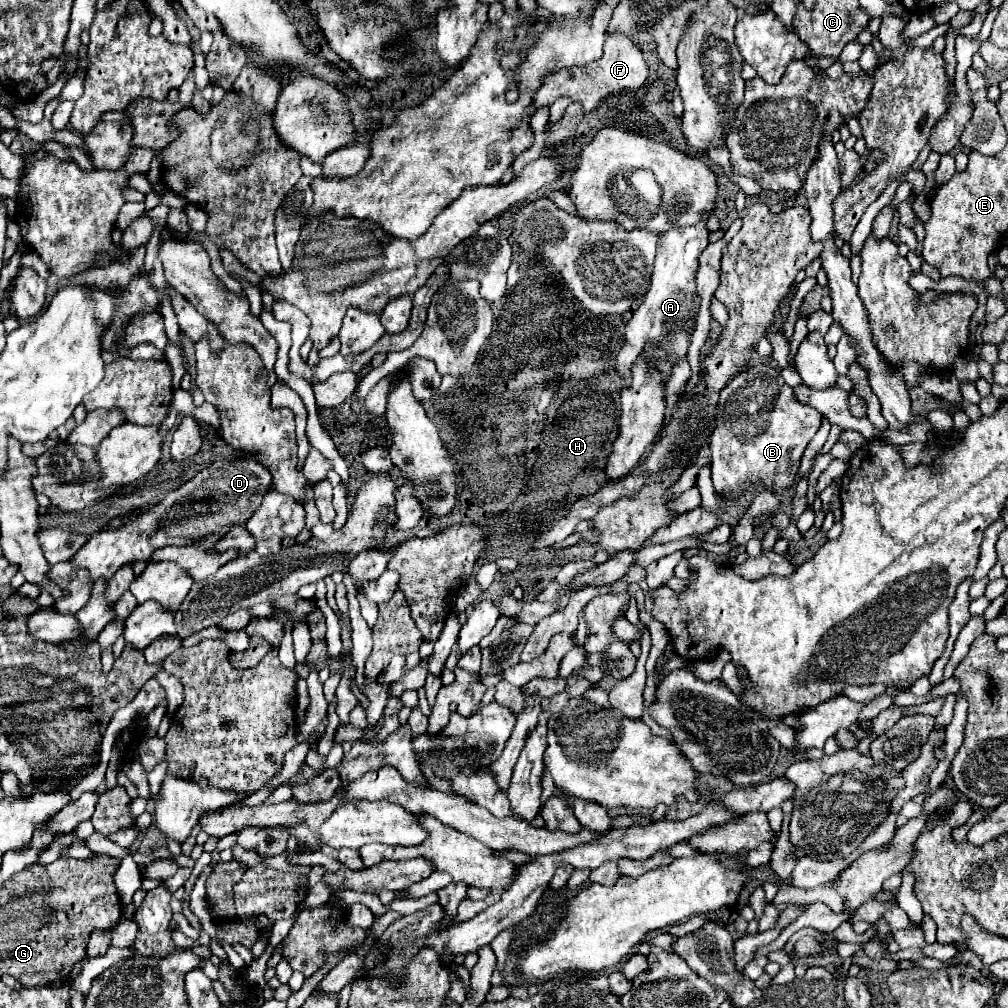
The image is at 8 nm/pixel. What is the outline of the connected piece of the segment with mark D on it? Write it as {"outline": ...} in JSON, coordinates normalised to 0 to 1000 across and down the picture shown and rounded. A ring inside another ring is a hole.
{"outline":[[[224,452],[212,456],[190,476],[167,488],[147,510],[137,512],[117,526],[103,524],[91,530],[71,554],[73,563],[85,563],[91,575],[103,573],[107,577],[117,563],[135,556],[147,558],[147,552],[165,540],[185,540],[188,532],[222,532],[232,520],[242,518],[254,506],[256,494],[262,492],[268,478],[268,468],[250,454]]]}

